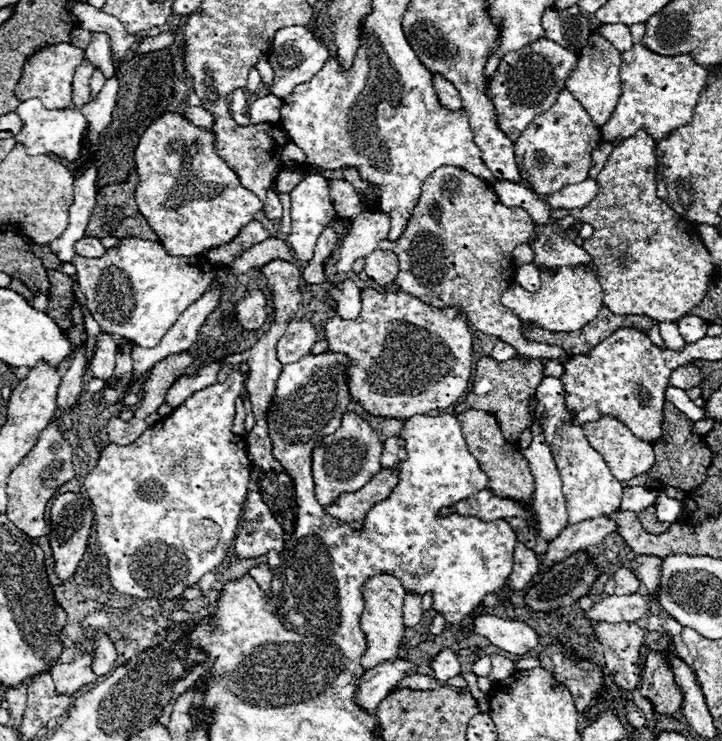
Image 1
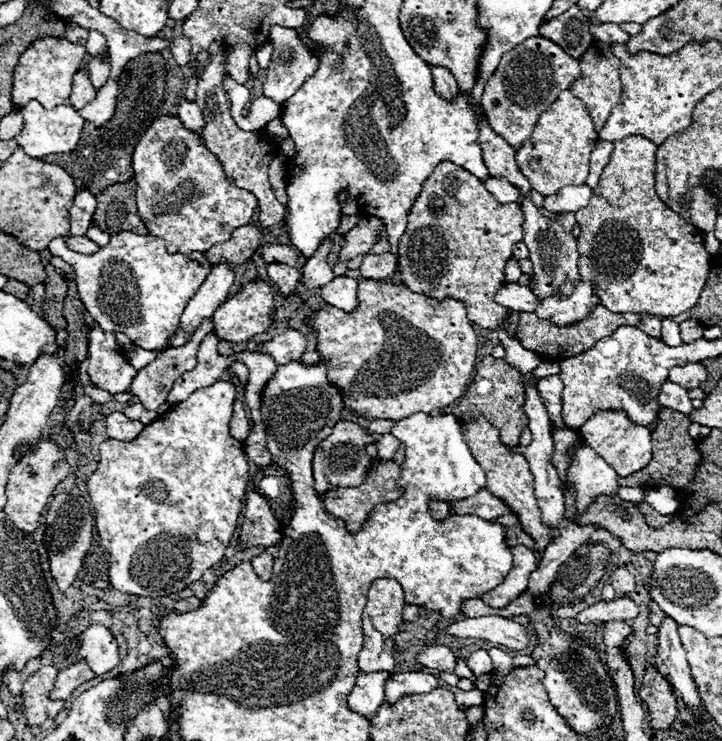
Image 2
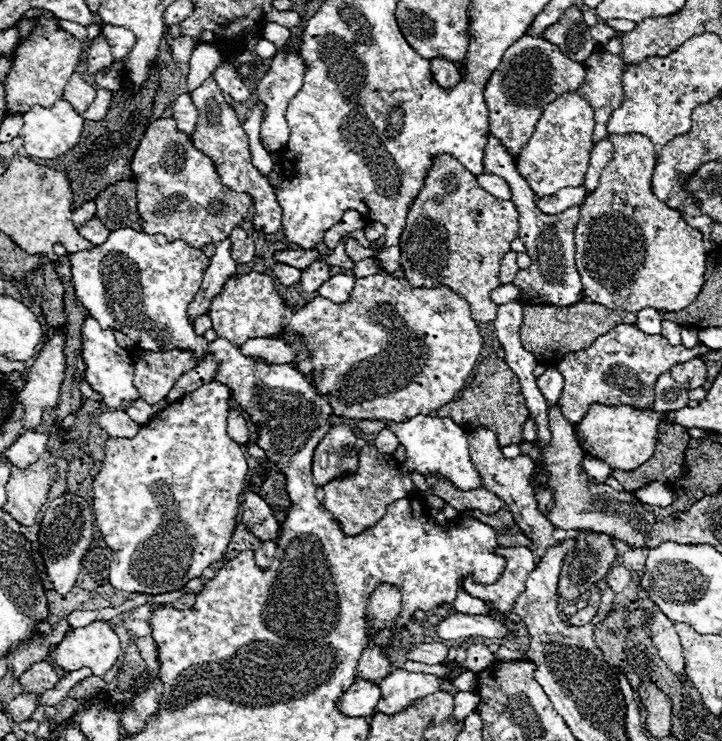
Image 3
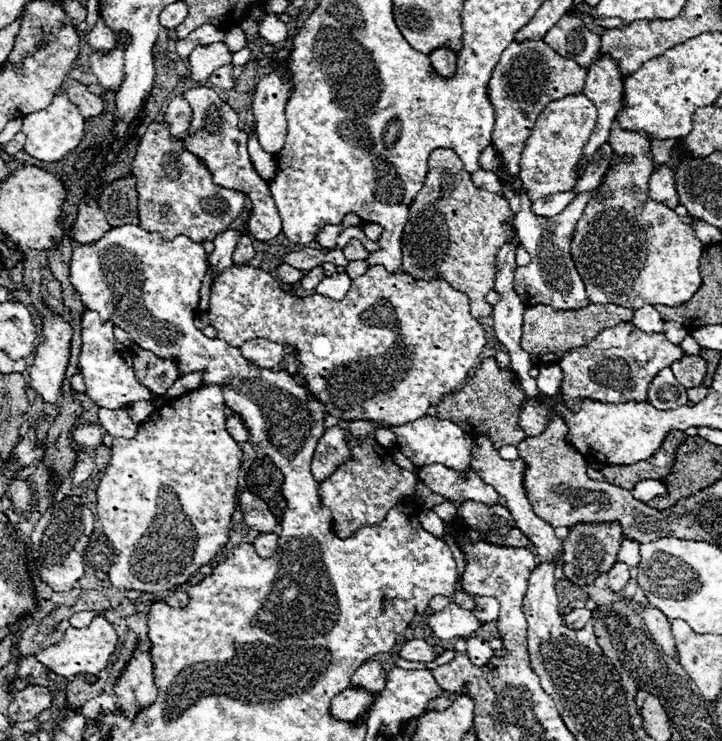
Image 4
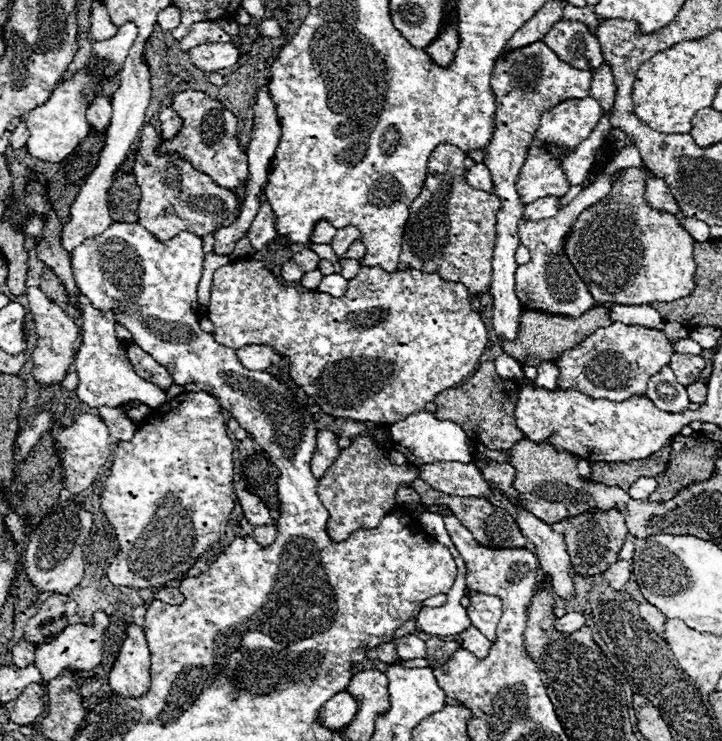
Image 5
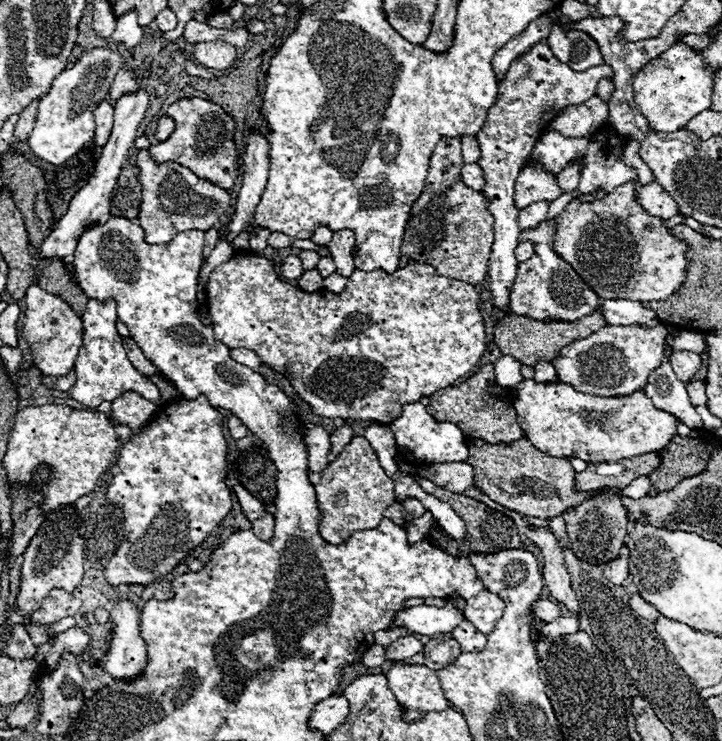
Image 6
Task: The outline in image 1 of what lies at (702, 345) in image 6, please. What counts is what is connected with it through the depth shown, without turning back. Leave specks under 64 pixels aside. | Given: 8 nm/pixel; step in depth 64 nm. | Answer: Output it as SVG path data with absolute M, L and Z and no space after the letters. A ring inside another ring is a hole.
M682 318L678 322L678 330L680 330L680 336L684 338L684 342L698 342L700 338L704 338L706 334L706 320L698 320L698 318Z

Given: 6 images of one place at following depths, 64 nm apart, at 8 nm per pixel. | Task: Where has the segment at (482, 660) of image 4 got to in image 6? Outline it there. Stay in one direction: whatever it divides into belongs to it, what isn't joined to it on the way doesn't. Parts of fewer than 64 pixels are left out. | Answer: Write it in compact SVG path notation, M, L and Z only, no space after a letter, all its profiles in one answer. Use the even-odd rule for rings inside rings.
M462 618L460 626L454 628L454 632L450 632L450 634L460 644L460 652L482 652L486 646L486 636L482 632L478 632L464 618Z

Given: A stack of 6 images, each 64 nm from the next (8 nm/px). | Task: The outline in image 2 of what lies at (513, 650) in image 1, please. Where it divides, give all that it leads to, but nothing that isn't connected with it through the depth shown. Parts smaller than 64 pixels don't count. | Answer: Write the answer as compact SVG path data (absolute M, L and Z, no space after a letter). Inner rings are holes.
M480 616L480 618L458 618L448 624L446 634L456 638L484 638L502 644L510 650L528 646L528 632L524 626L502 618L502 616Z

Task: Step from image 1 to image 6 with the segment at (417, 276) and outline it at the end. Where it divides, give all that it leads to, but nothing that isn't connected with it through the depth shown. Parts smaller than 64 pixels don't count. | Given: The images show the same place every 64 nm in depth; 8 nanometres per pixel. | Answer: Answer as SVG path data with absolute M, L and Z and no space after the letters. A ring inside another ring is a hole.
M442 138L432 154L424 192L414 202L410 220L402 238L402 254L422 260L436 268L438 274L454 280L482 284L488 274L488 258L494 240L494 218L488 212L486 198L466 188L460 178L464 166L460 138Z

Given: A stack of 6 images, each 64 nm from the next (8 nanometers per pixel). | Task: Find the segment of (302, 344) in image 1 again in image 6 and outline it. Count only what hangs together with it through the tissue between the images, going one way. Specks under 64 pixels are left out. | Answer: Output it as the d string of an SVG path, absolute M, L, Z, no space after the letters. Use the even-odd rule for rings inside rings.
M234 348L234 350L230 350L230 356L232 356L236 362L240 362L240 364L252 368L252 370L256 370L258 366L262 366L260 358L258 358L252 350L248 350L248 348Z

